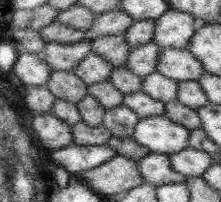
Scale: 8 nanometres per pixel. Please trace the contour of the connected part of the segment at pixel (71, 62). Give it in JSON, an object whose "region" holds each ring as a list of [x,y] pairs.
{"region":[[[84,39],[72,44],[48,42],[40,54],[52,72],[73,71],[91,52],[91,40]]]}

